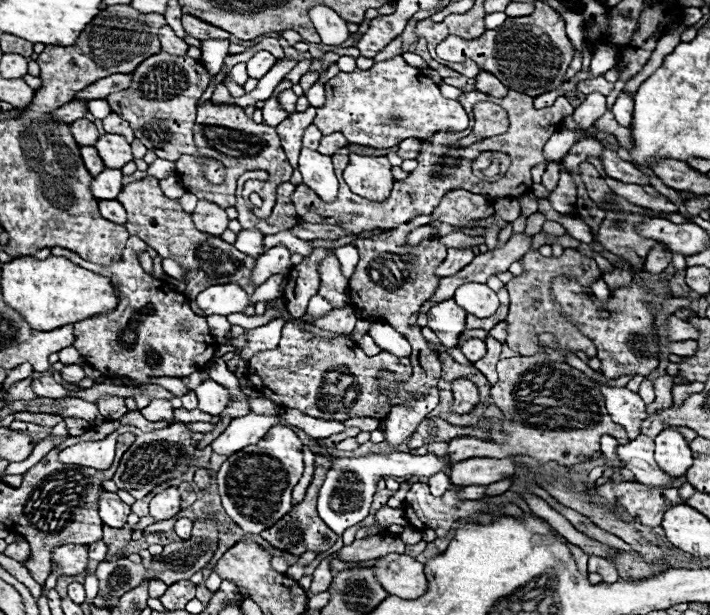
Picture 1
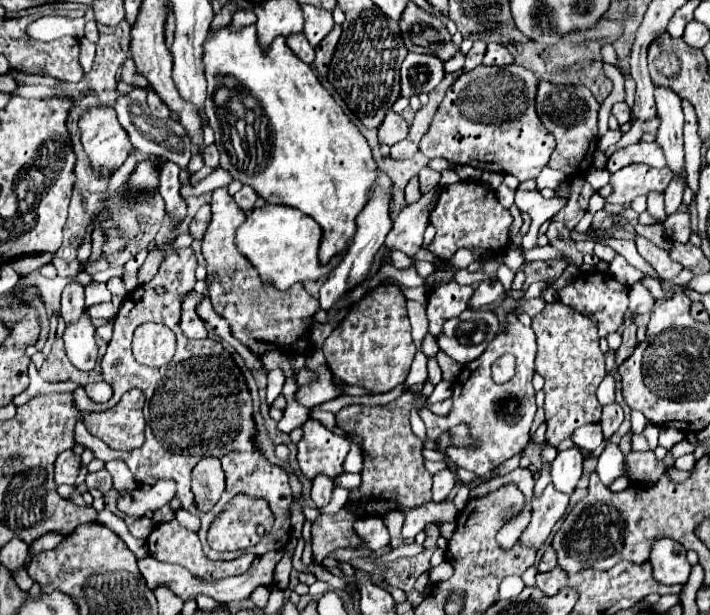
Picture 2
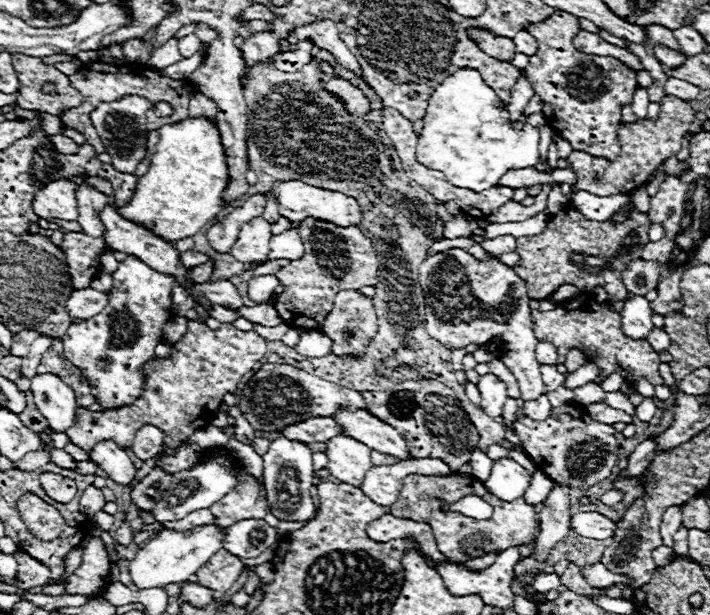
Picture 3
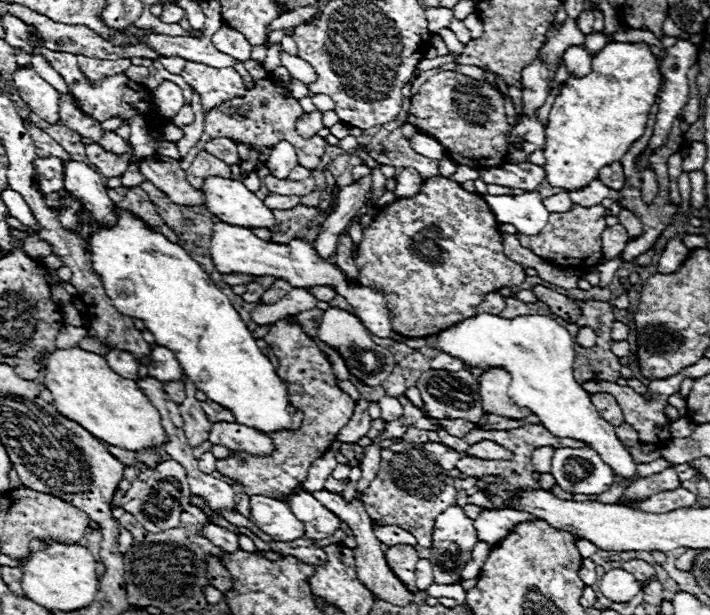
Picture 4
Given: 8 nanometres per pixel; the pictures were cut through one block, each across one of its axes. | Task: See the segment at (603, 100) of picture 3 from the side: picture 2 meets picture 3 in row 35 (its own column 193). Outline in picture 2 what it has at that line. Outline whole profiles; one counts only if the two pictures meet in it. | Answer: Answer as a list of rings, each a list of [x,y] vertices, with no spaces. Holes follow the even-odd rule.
[[[170,520],[170,522],[162,522],[156,524],[152,534],[148,536],[148,550],[154,558],[162,560],[162,562],[170,562],[170,564],[178,564],[184,566],[186,570],[190,570],[196,578],[200,580],[218,580],[218,578],[226,578],[226,576],[240,576],[244,572],[248,572],[248,568],[254,562],[254,554],[242,554],[230,562],[212,562],[204,556],[202,548],[200,548],[200,540],[196,536],[196,532],[184,528],[178,520]]]

